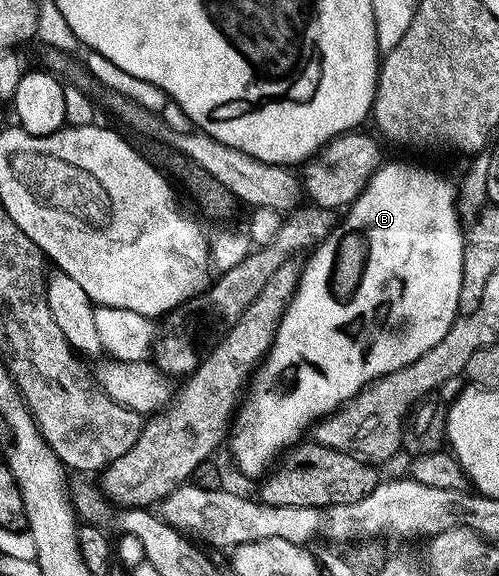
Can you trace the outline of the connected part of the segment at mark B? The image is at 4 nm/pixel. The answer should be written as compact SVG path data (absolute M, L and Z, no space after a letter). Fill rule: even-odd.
M382 163L376 174L367 182L365 191L348 205L347 211L340 217L333 232L308 253L309 261L304 261L300 281L280 318L280 326L276 328L272 346L259 366L261 390L255 391L253 401L245 406L243 404L236 413L231 430L232 448L230 447L234 465L249 478L264 475L270 469L270 460L273 458L275 460L285 449L298 441L301 432L307 426L309 428L314 422L332 414L360 393L366 385L415 362L421 354L435 346L447 334L459 315L461 308L459 290L463 282L466 247L467 241L459 215L459 192L455 184L452 184L447 177L440 176L429 168L420 168L417 164Z

